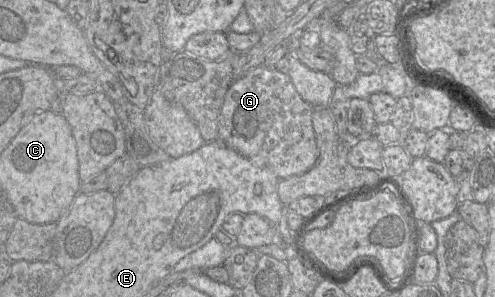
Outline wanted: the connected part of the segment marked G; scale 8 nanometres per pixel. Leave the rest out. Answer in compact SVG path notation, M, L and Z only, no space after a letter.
M259 65L236 79L228 89L221 110L217 140L248 158L255 166L270 169L280 180L300 175L309 171L318 159L317 140L312 124L313 109L299 95L287 73Z

